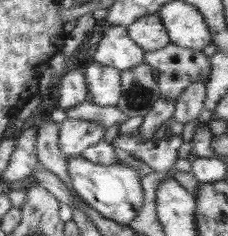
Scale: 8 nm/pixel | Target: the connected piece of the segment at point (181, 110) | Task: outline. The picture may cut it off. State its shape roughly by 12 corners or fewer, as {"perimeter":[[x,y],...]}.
{"perimeter":[[206,83],[187,85],[174,102],[172,121],[204,116]]}

